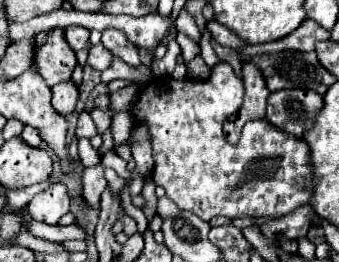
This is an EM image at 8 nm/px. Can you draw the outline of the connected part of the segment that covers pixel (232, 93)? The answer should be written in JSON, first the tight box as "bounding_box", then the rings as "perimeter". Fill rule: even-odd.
{"bounding_box":[132,61,312,221],"perimeter":[[[224,61],[212,67],[212,75],[206,81],[192,79],[170,79],[158,77],[142,87],[136,105],[132,107],[132,115],[136,125],[146,123],[152,133],[152,149],[154,149],[154,171],[152,177],[156,185],[166,189],[166,197],[170,197],[180,209],[198,215],[204,221],[210,221],[216,215],[224,215],[230,219],[236,217],[282,217],[292,209],[306,205],[312,197],[312,173],[310,173],[310,151],[302,139],[294,139],[272,125],[268,121],[250,121],[244,125],[242,139],[232,145],[224,139],[222,126],[228,116],[235,113],[242,105],[244,85],[232,71],[232,67]]]}

